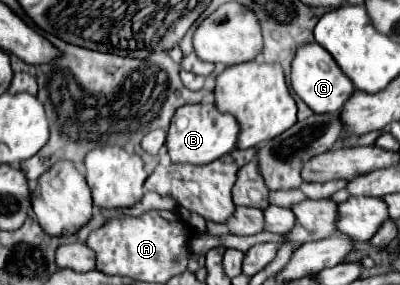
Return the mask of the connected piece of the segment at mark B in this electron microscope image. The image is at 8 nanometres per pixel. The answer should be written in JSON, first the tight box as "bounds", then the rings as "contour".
{"bounds":[167,103,239,165],"contour":[[[213,103],[211,105],[183,105],[175,111],[167,133],[167,153],[173,163],[191,163],[191,165],[205,165],[211,163],[237,147],[239,139],[239,123],[233,115],[221,113]]]}

